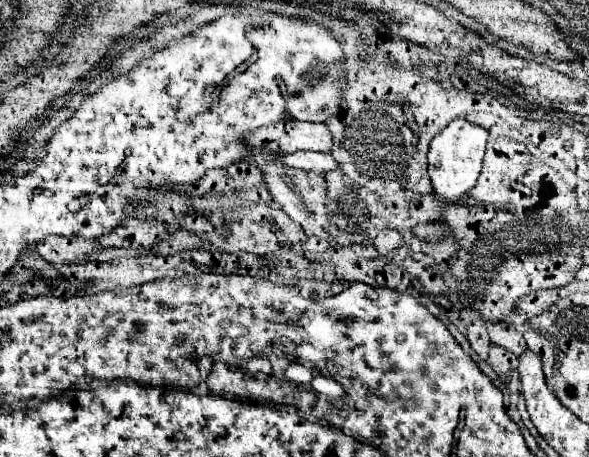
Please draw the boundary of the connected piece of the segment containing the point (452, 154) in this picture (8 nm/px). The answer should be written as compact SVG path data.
M457 118L449 122L429 144L429 176L435 188L435 196L443 202L457 202L461 196L465 196L477 182L481 164L483 164L483 154L485 154L485 144L487 144L489 132L483 126L471 124L469 120Z

